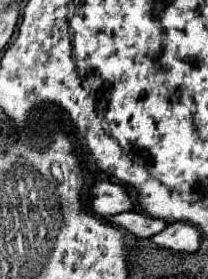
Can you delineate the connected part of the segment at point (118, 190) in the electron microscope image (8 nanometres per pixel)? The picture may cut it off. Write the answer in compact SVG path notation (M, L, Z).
M103 181L91 189L91 209L101 217L109 217L123 211L133 211L135 203L123 185Z

